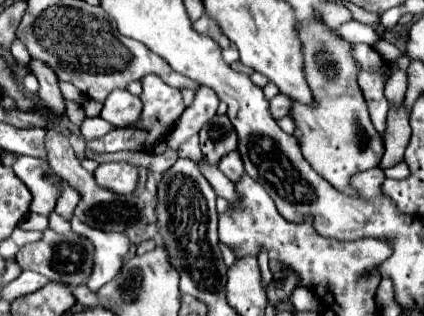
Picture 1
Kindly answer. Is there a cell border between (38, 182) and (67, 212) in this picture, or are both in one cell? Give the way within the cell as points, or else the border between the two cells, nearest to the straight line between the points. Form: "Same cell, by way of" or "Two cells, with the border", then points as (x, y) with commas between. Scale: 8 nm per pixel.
Two cells, with the border (54, 210), (58, 197), (60, 196), (60, 184)

